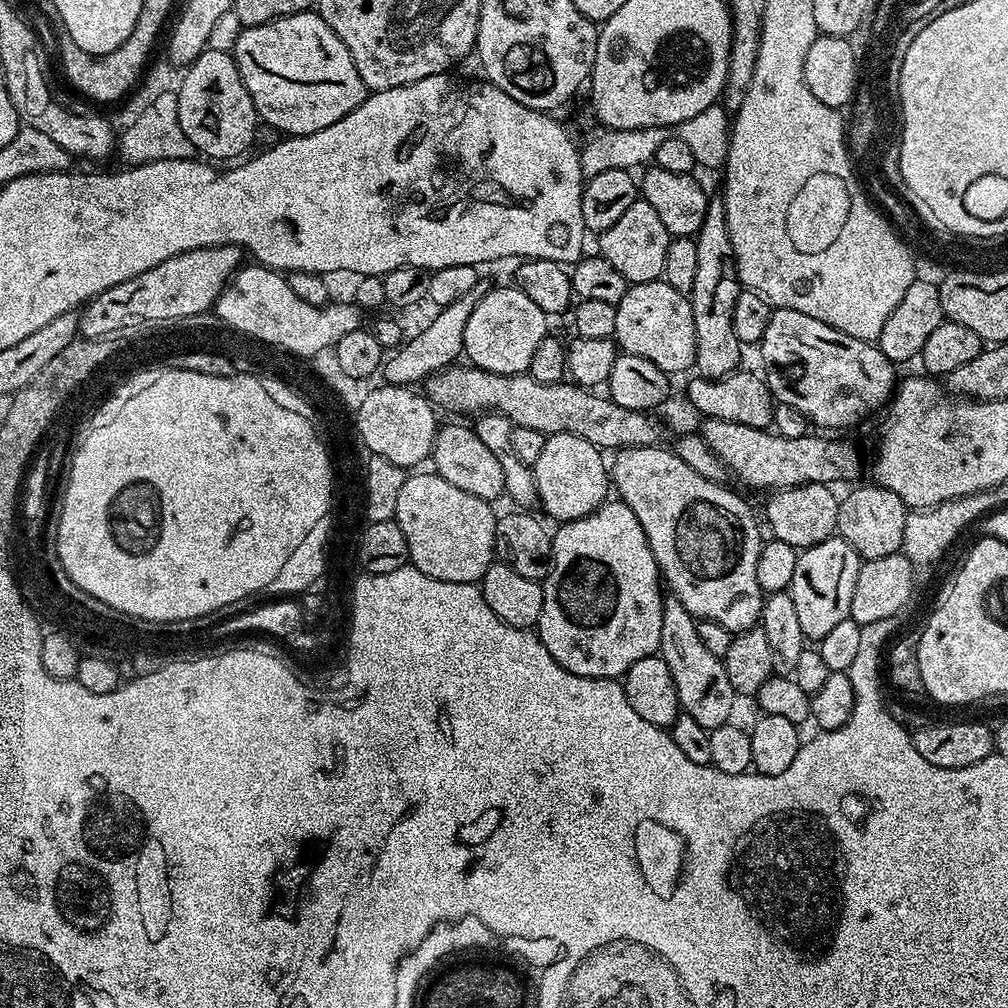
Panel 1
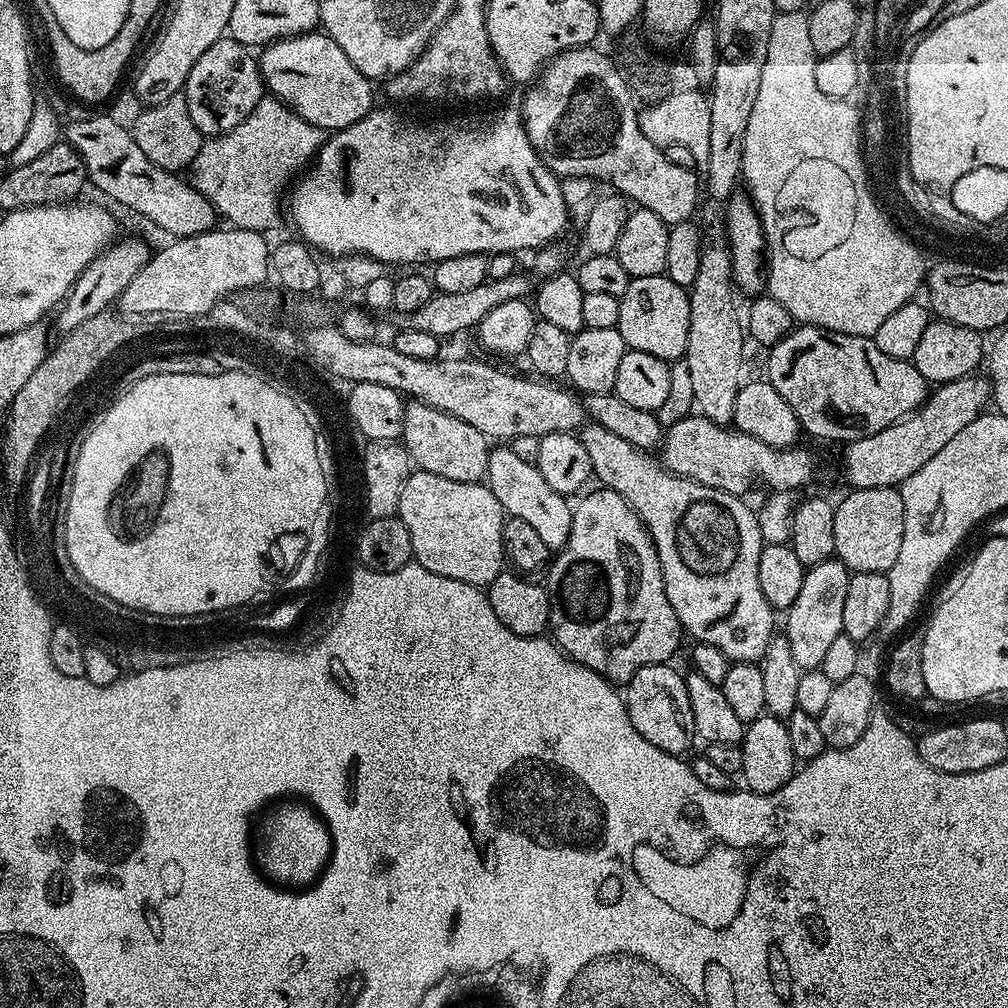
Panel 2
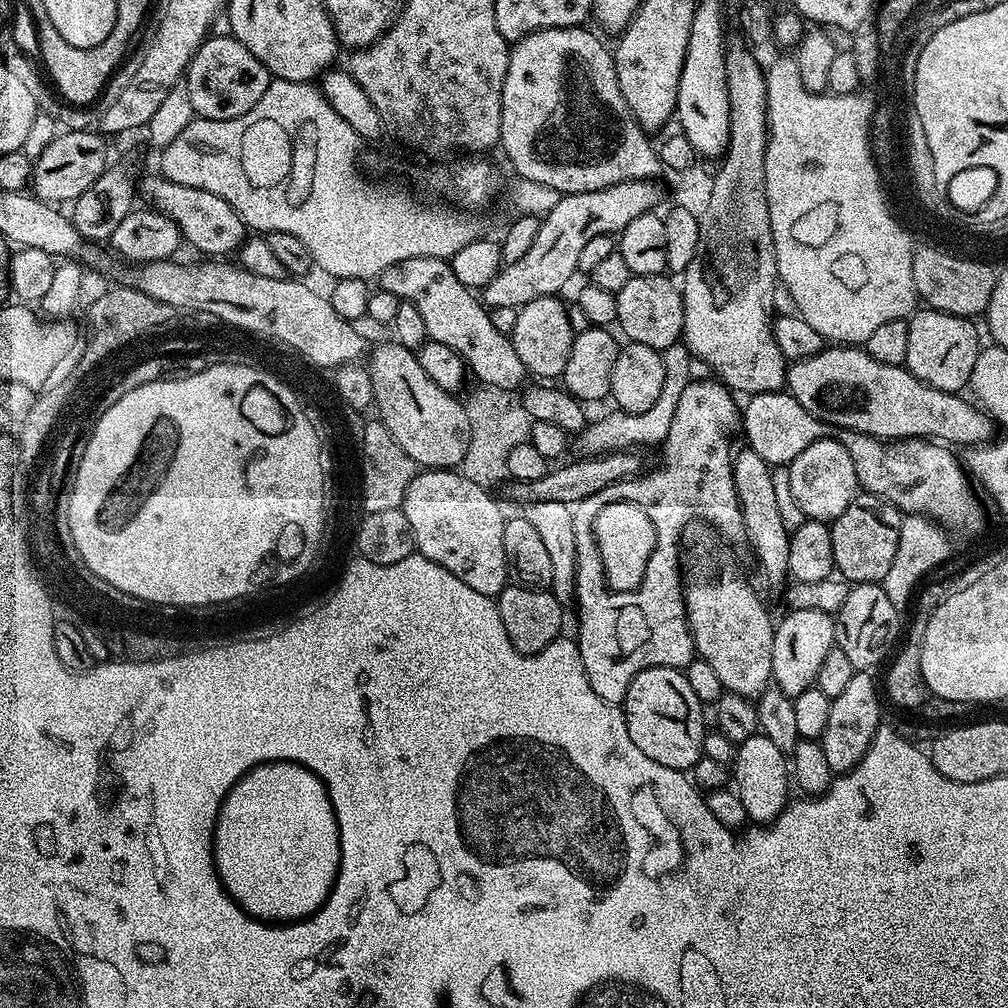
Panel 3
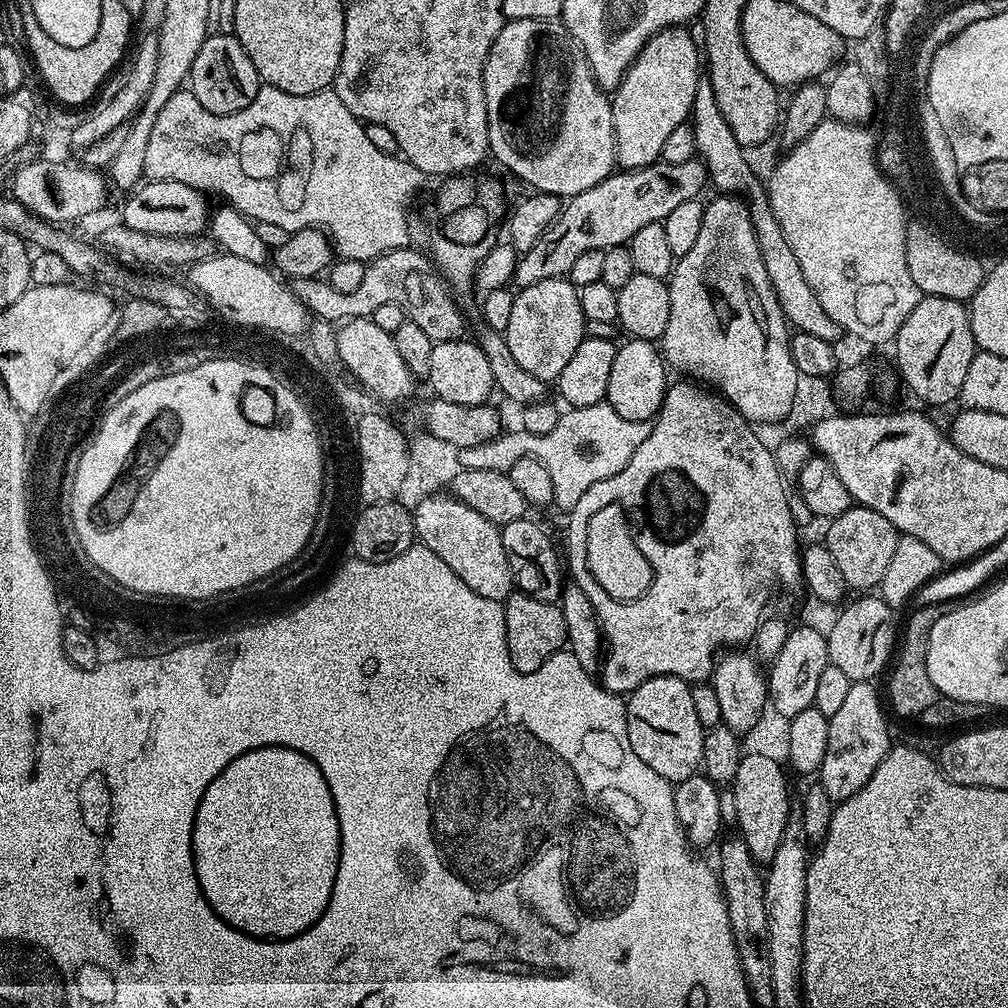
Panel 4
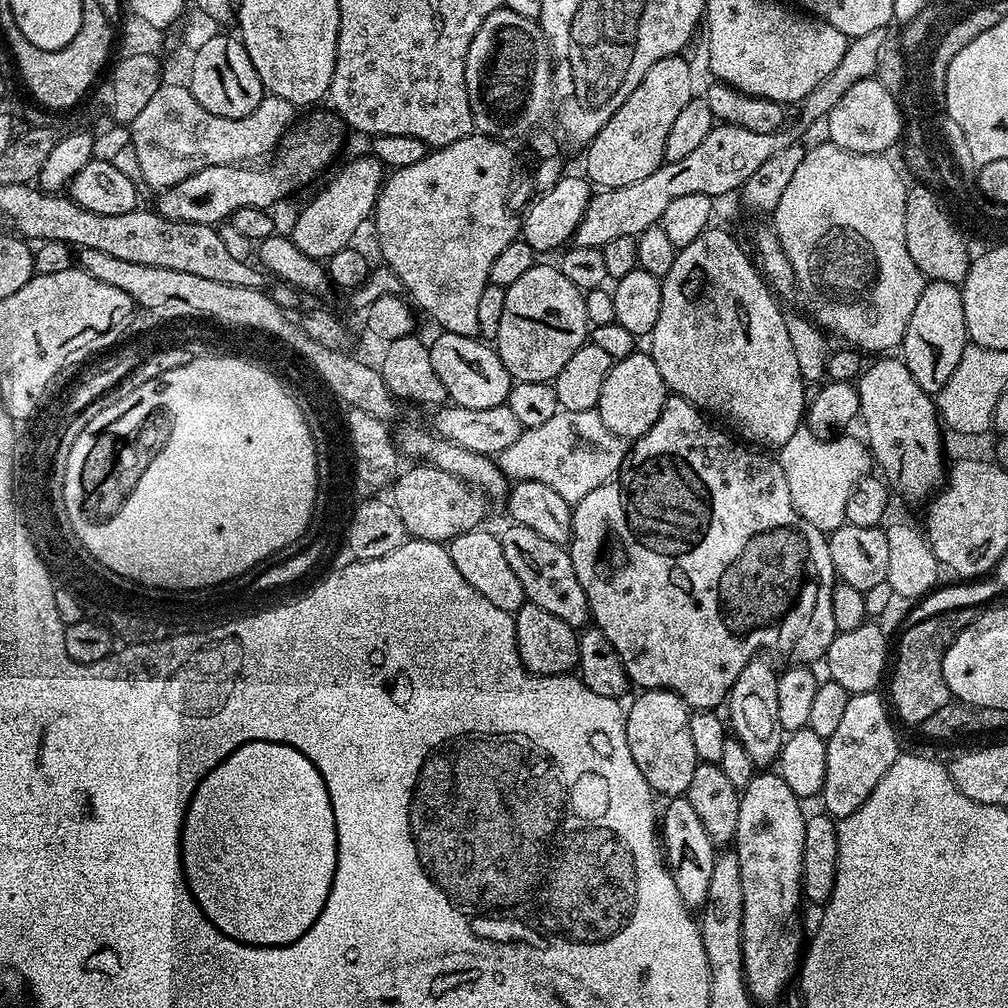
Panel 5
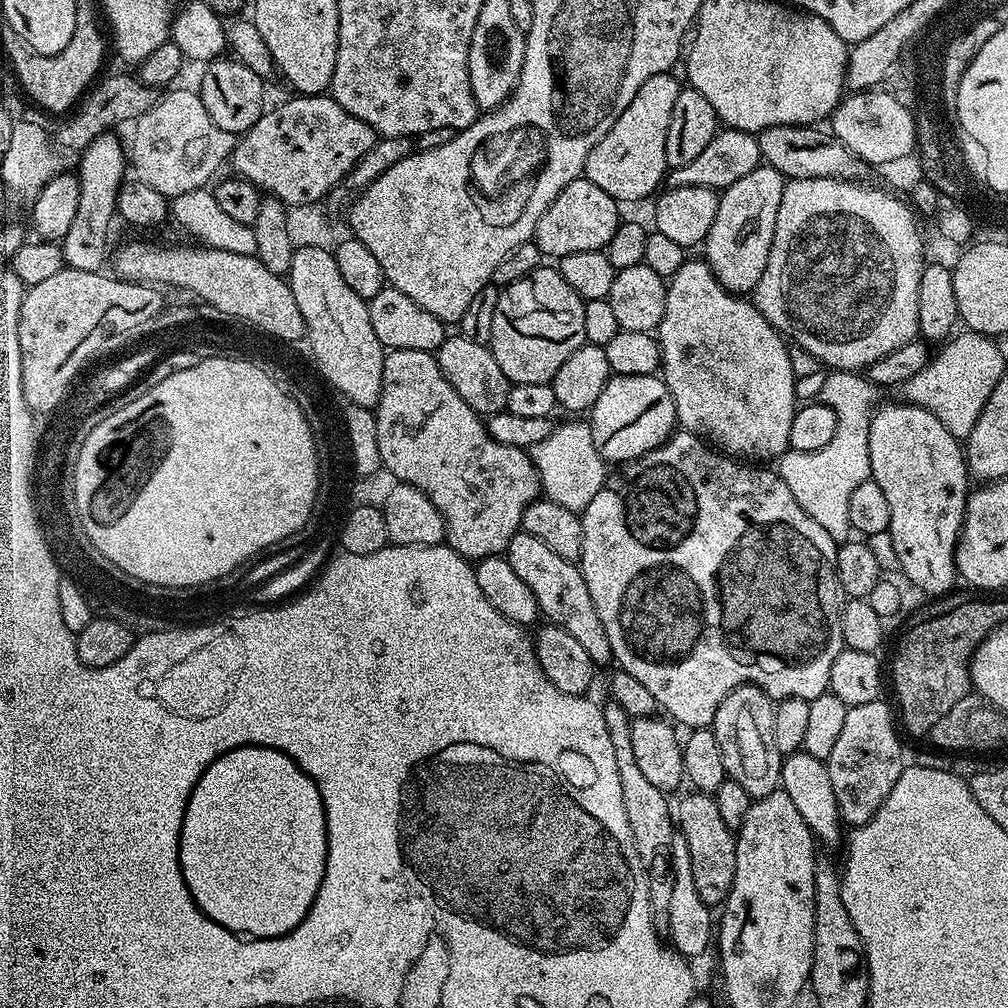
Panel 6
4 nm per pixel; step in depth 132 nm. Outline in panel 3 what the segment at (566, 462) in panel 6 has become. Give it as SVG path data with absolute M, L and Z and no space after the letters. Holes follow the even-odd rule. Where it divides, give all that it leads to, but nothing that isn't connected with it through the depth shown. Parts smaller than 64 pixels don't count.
M678 342L674 346L663 349L666 382L662 382L662 394L658 394L658 402L650 406L650 410L642 410L642 414L630 414L619 410L612 410L609 416L596 420L587 425L579 433L581 453L588 456L602 456L605 452L623 452L625 450L641 450L650 444L663 445L666 434L670 434L670 422L674 422L674 410L678 410L678 401L682 399L682 392L694 379L691 364L694 357L684 343Z

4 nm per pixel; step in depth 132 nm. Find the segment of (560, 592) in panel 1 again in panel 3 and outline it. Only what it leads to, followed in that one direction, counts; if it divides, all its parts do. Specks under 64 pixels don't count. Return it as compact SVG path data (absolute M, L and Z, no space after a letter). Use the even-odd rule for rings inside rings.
M693 379L692 383L688 384L686 390L682 392L682 399L678 401L678 410L674 410L674 422L670 422L670 434L666 434L662 445L664 468L656 468L653 472L645 471L639 476L619 480L617 484L606 486L606 490L598 490L598 494L590 494L590 498L586 498L581 504L575 505L574 508L574 538L578 541L574 604L575 607L580 607L580 625L576 628L574 639L580 648L582 666L586 670L586 678L590 682L594 694L598 694L598 698L602 698L608 704L623 705L630 682L635 676L642 674L642 670L647 668L678 668L683 670L696 656L696 647L692 645L692 631L688 628L688 613L684 611L684 585L682 583L682 537L689 527L688 520L696 520L701 516L704 519L701 521L710 522L711 527L721 533L732 532L735 528L737 531L744 523L740 513L740 500L734 490L734 478L732 477L733 453L728 452L728 447L732 444L732 431L735 428L737 431L742 412L738 404L736 408L737 397L723 384L715 379L712 380Z

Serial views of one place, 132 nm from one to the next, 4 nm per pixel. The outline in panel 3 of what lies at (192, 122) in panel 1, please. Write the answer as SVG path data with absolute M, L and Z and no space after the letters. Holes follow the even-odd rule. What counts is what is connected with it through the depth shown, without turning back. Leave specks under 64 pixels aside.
M231 34L215 36L213 35L200 45L194 54L192 63L188 65L186 79L190 101L193 102L193 110L199 119L229 120L230 118L238 118L242 114L246 114L246 110L254 107L262 98L262 94L266 94L270 73L266 70L266 66L262 66L262 62L258 62L258 58L254 58L254 54L250 54L250 50L246 50L246 46L242 46L242 42L236 40L235 36Z

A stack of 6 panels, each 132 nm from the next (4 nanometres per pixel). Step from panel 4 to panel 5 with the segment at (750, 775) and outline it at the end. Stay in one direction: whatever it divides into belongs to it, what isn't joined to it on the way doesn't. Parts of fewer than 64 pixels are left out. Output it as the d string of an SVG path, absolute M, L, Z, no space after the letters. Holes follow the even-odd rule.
M760 770L740 792L738 830L734 851L742 874L741 954L744 957L744 981L748 995L757 1005L772 1004L788 988L792 975L797 975L802 960L802 940L796 933L796 911L802 905L802 837L806 835L806 812L800 809L801 797L786 786L775 771Z

